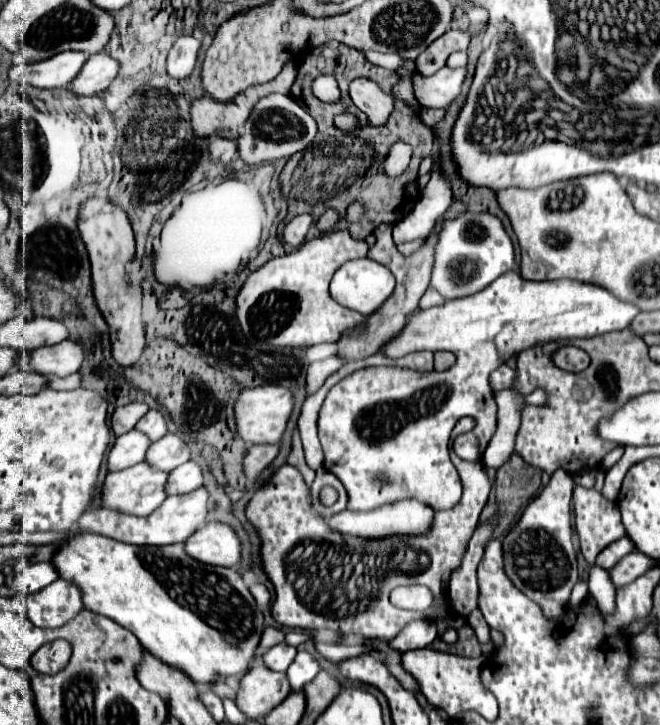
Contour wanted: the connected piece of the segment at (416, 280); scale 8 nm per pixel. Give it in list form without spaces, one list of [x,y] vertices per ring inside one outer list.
[[[452,205],[434,226],[434,229],[426,239],[426,243],[414,251],[412,255],[402,255],[394,241],[392,241],[392,225],[380,225],[374,235],[378,237],[376,245],[370,247],[368,251],[368,257],[386,265],[394,277],[396,277],[396,295],[392,295],[392,299],[388,299],[388,303],[384,303],[374,315],[368,317],[368,331],[360,333],[360,335],[344,335],[344,339],[338,343],[338,353],[340,357],[344,357],[346,361],[354,361],[354,359],[366,359],[374,353],[378,353],[386,343],[390,343],[396,335],[400,335],[400,331],[404,329],[404,321],[406,321],[406,315],[416,311],[418,309],[418,301],[420,297],[424,295],[424,291],[428,289],[430,285],[430,273],[432,273],[432,267],[434,267],[434,247],[436,247],[436,241],[438,241],[438,233],[440,233],[440,227],[444,225],[444,221],[450,221],[450,219],[456,219],[458,217],[458,207]]]

